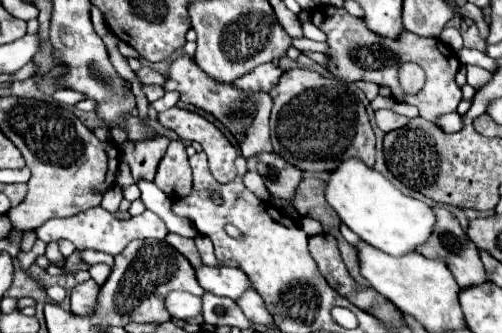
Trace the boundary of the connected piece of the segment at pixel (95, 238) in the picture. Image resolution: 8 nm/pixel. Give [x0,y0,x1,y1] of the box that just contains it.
[36,206,168,254]

